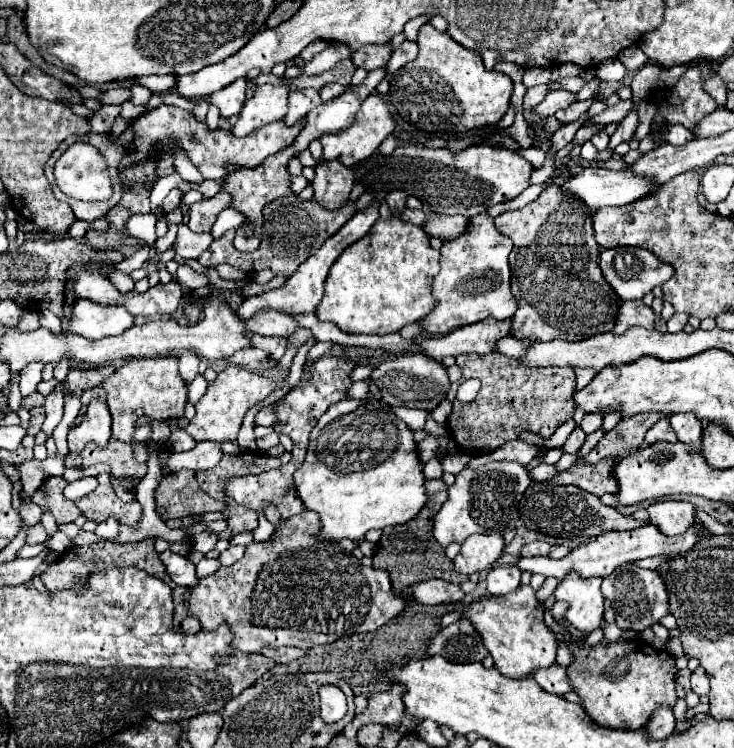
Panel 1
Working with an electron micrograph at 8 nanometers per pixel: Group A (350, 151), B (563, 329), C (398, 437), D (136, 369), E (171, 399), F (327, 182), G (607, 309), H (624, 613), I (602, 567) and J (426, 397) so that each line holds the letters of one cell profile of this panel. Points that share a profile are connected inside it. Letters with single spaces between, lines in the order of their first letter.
A
B G
C
D E
F
H
I
J

